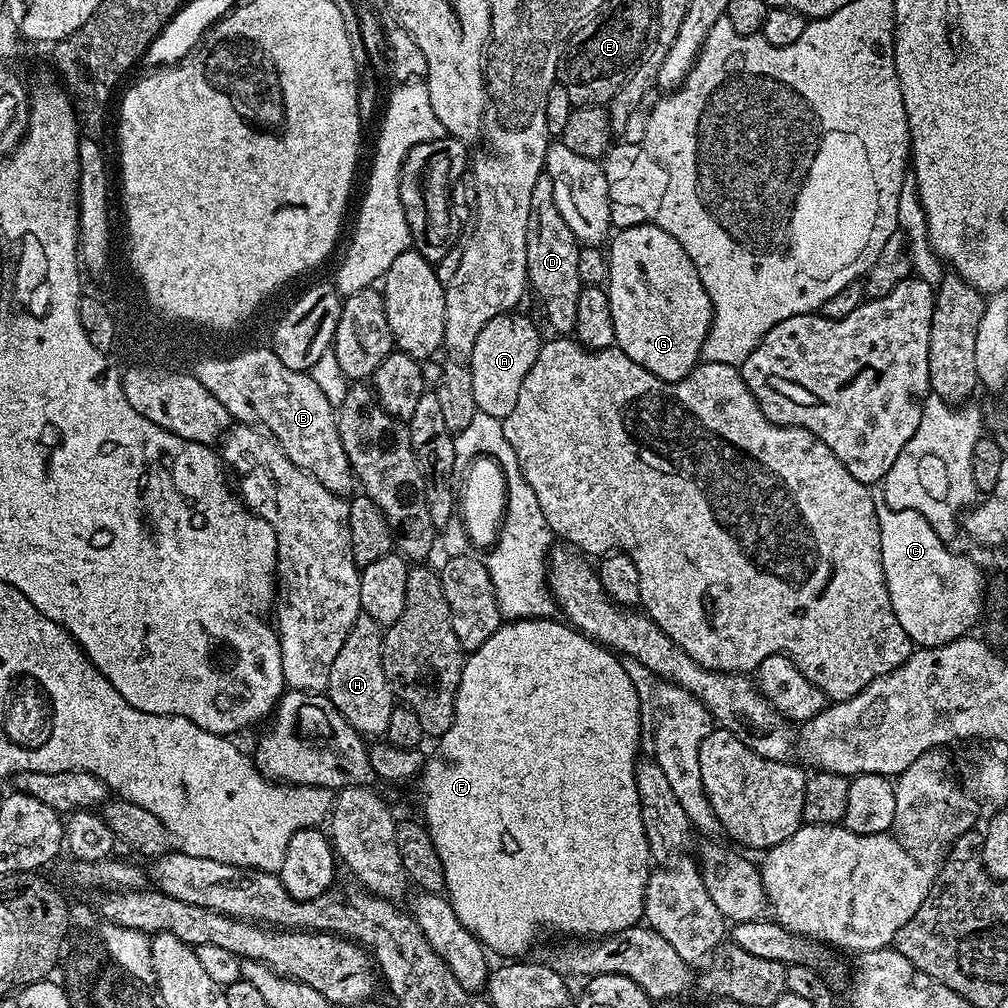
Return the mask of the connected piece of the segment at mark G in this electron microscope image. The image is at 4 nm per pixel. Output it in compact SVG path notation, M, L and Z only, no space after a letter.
M649 222L619 229L611 237L606 255L615 347L666 382L686 378L701 363L700 351L712 325L712 303L690 254L678 246L678 238Z

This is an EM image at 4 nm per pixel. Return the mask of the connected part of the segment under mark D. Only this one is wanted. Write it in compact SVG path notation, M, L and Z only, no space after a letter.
M541 174L534 182L534 194L530 194L530 222L526 226L526 266L531 291L536 291L544 316L556 334L572 334L576 331L576 303L582 287L578 278L578 254L582 245L574 238L566 218L558 214L554 206L554 186L547 174Z

